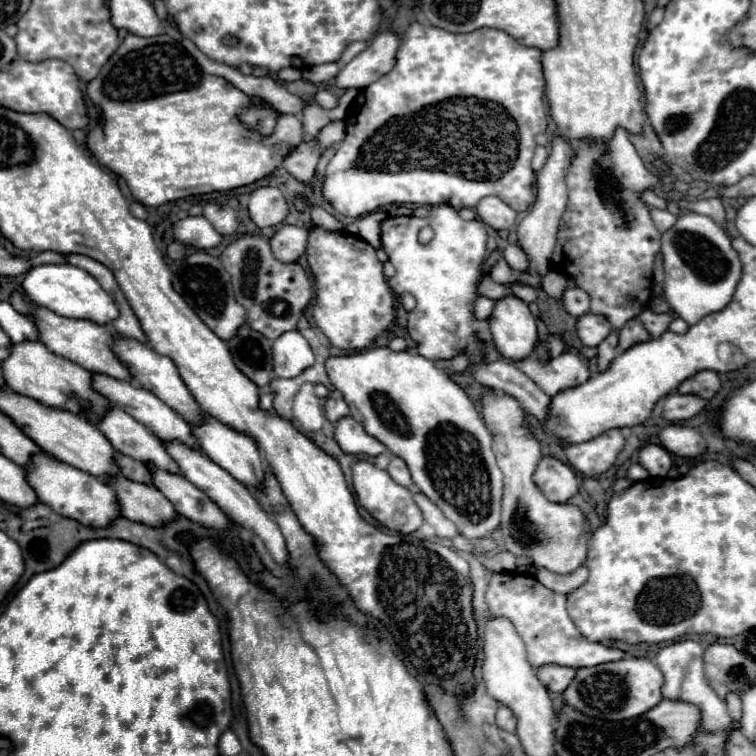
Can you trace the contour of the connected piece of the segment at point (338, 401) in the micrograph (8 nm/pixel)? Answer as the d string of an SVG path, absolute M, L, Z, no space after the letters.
M330 396L326 400L326 406L324 408L326 408L326 416L328 416L328 420L332 424L338 422L340 418L344 418L348 414L348 404L340 396Z

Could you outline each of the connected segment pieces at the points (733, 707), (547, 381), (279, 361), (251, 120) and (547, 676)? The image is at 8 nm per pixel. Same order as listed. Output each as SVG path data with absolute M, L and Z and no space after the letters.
M728 694L726 704L728 704L730 716L736 720L736 728L740 728L740 696L738 694Z
M564 352L548 362L538 362L534 356L514 362L526 376L530 376L548 396L556 396L556 382L578 386L590 378L588 366L574 352Z
M298 330L284 332L282 336L278 336L278 340L274 340L272 354L274 354L274 374L282 378L294 378L304 368L314 364L310 344Z
M252 106L250 110L246 110L246 112L240 116L240 120L242 120L250 130L256 130L256 132L268 136L268 134L274 130L276 116L278 116L278 112L276 112L274 108L270 108L270 110L260 110L260 108L254 108L254 106Z
M548 664L536 670L538 680L550 690L550 692L564 692L570 684L570 680L574 680L576 670L574 668L566 668L566 666L556 666L556 664Z

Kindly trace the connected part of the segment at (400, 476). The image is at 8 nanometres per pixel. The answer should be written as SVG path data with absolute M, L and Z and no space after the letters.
M394 456L394 458L390 460L390 464L388 464L388 472L390 472L390 476L392 476L398 484L402 484L402 486L406 486L406 488L410 488L410 486L412 486L410 470L406 468L406 462L404 462L402 458Z

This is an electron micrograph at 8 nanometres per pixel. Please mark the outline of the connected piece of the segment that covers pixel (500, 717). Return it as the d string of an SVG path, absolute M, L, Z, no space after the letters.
M500 706L500 708L498 708L496 724L498 724L502 730L506 730L506 732L516 732L516 720L514 720L514 714L512 714L506 706Z

